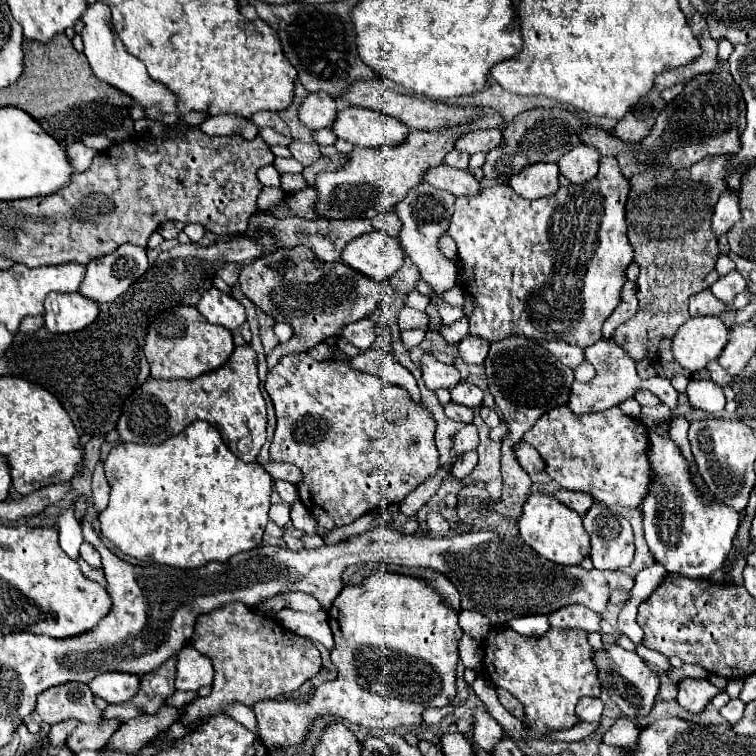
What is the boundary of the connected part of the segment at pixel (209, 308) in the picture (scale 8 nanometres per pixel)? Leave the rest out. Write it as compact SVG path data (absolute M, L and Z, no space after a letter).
M210 288L202 294L200 302L196 304L198 312L210 322L210 324L218 324L230 330L236 330L242 326L242 322L246 320L244 314L244 306L234 300L232 296L220 292L218 288Z

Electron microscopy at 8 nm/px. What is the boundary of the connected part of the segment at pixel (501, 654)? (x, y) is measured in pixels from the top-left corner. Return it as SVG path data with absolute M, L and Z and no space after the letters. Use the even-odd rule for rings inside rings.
M504 628L504 630L500 630L500 632L492 630L490 636L486 638L486 644L484 644L484 660L482 660L484 668L482 668L482 670L484 670L484 674L492 680L494 686L508 690L512 696L516 696L516 698L522 702L522 706L524 706L524 724L526 724L534 734L546 734L546 732L552 732L552 730L566 730L566 728L576 726L576 724L580 722L580 718L576 716L574 708L576 708L576 702L580 700L580 696L600 696L600 684L598 684L598 678L596 678L596 672L594 672L594 662L590 660L592 646L590 646L588 640L586 640L586 632L584 632L584 630L558 630L558 628L550 628L542 638L524 638L524 636L516 634L516 632L510 630L510 628ZM500 632L506 636L506 642L498 646L498 644L496 644L496 636L498 636Z

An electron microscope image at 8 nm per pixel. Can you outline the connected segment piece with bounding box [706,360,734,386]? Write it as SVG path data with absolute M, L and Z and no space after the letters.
M716 360L710 362L706 368L708 368L708 372L710 372L710 380L716 382L718 386L726 386L726 384L730 384L730 382L734 380L734 378L732 378Z

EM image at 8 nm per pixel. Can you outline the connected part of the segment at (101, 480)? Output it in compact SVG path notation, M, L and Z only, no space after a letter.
M98 464L96 470L94 470L94 478L92 478L92 502L94 502L94 508L96 508L98 514L108 504L108 488L110 486L106 484L104 468L102 468L102 464Z

